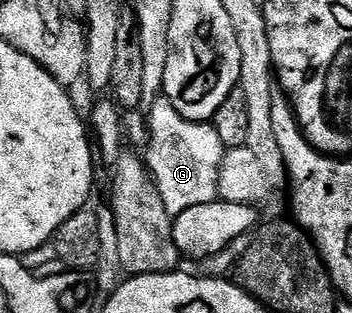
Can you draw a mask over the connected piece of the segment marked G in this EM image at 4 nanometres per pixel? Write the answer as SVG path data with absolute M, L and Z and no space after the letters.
M164 95L150 102L149 145L145 163L171 217L216 200L218 171L225 148L211 123L195 123L183 118Z

